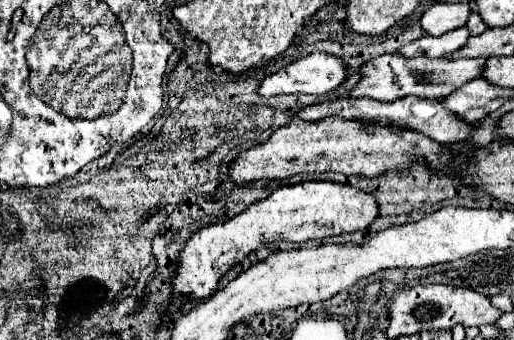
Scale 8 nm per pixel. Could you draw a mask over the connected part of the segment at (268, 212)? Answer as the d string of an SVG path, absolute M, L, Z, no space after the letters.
M303 180L299 184L283 186L275 190L269 198L251 204L247 210L237 214L235 218L211 224L195 232L191 242L181 252L179 272L173 280L173 304L169 312L181 308L187 298L207 298L215 292L223 274L227 274L235 264L243 262L251 252L255 252L263 244L287 240L287 242L307 242L307 240L323 240L327 236L365 230L377 218L375 198L365 194L359 188L337 184L337 182L321 182L321 180Z

